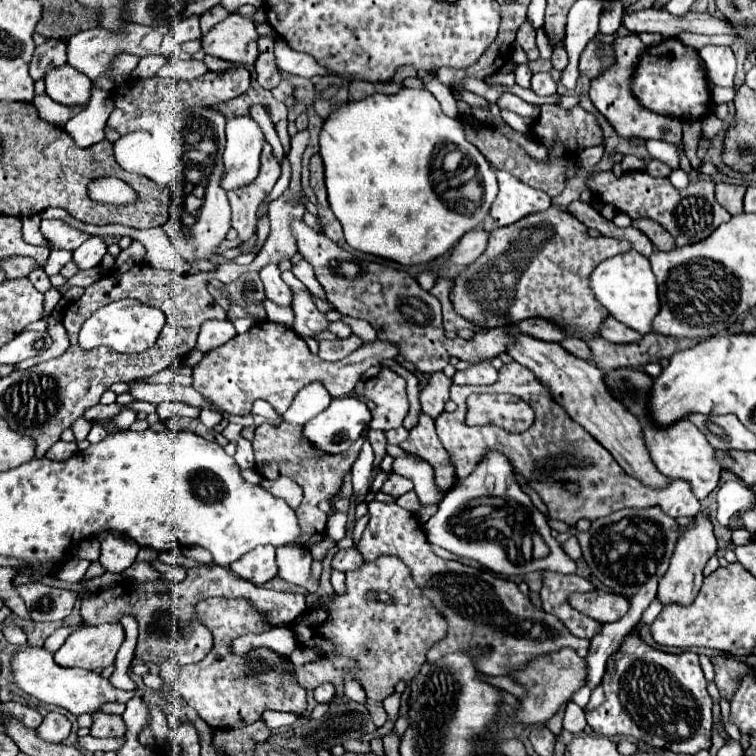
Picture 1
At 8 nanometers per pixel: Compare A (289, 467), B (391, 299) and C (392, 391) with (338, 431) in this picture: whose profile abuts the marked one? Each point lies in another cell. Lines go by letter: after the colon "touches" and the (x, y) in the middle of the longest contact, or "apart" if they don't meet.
A: touches (318, 448)
B: apart
C: touches (370, 418)

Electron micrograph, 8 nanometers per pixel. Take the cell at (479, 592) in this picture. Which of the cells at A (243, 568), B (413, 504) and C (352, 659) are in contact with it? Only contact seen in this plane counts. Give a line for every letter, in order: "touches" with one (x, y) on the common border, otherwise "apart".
A: apart
B: touches (403, 508)
C: touches (419, 590)

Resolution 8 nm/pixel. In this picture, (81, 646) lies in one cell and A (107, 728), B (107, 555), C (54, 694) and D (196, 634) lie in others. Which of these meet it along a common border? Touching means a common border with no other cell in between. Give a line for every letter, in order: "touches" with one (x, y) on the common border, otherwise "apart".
A: apart
B: apart
C: touches (70, 667)
D: touches (101, 623)

